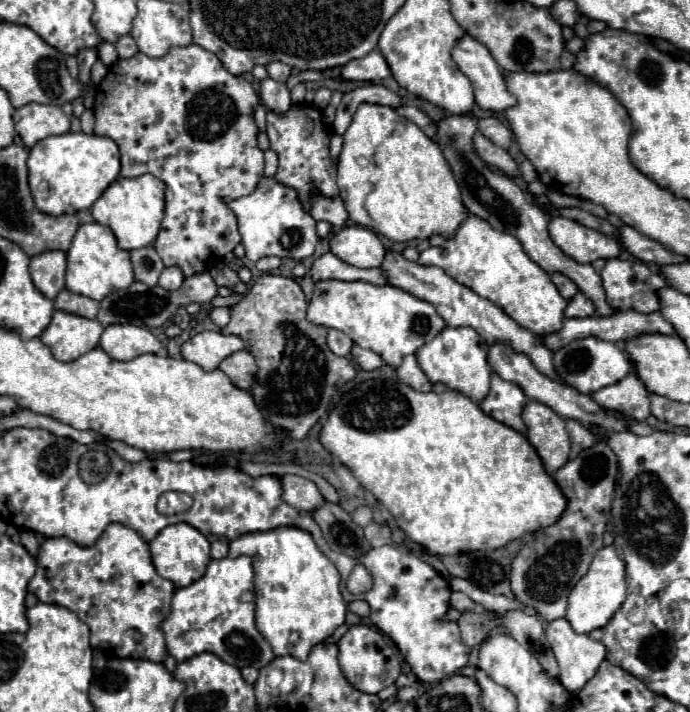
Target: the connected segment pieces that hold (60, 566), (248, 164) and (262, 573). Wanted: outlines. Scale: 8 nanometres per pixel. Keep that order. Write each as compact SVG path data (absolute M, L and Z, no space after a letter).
M110 524L94 546L78 546L68 538L44 540L36 556L36 574L28 582L28 590L36 594L40 602L58 604L76 612L90 628L92 648L116 650L116 656L120 658L146 658L152 662L162 662L168 654L164 634L158 628L170 612L170 600L176 586L156 572L148 544L134 530L122 524Z
M198 44L174 46L162 58L150 58L150 56L138 52L132 58L114 62L108 68L106 78L98 84L96 98L94 98L94 114L96 114L94 134L108 136L108 138L112 138L118 144L118 148L120 148L120 160L122 160L120 176L134 178L134 176L142 176L142 174L152 174L152 176L156 176L158 180L162 180L166 184L166 216L162 220L162 226L160 226L158 238L154 242L154 248L156 248L158 256L162 258L164 266L178 266L184 272L186 278L190 278L194 274L202 274L202 272L212 270L218 262L224 260L226 254L230 254L236 248L236 244L240 244L236 216L228 208L228 202L232 202L232 200L236 200L240 196L250 194L254 190L254 186L258 184L258 180L264 176L264 152L256 144L258 126L254 122L254 110L256 110L258 104L260 104L260 98L258 98L256 90L252 88L252 84L246 82L242 76L234 76L234 74L226 72L224 66L218 62L218 58L212 52L208 52L202 46L198 46Z
M280 526L264 532L248 532L229 543L230 558L249 556L254 564L256 628L268 640L276 656L306 660L310 650L324 642L346 620L346 602L340 594L340 574L316 546L310 532L296 526Z

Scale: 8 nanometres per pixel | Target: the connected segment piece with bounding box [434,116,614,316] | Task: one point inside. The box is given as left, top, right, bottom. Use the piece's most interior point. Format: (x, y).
(493, 197)

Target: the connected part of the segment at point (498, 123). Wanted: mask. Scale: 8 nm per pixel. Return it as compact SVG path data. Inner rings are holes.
M490 116L490 118L478 120L478 130L480 130L490 142L494 142L496 146L508 150L510 140L512 140L512 132L508 130L508 126L506 126L500 118Z

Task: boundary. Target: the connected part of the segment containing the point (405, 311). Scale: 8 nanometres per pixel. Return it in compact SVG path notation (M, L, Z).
M364 280L318 282L314 286L306 318L312 324L348 334L354 344L380 354L388 366L398 366L406 354L416 354L446 326L444 318L430 302L420 300L392 284L372 284Z

